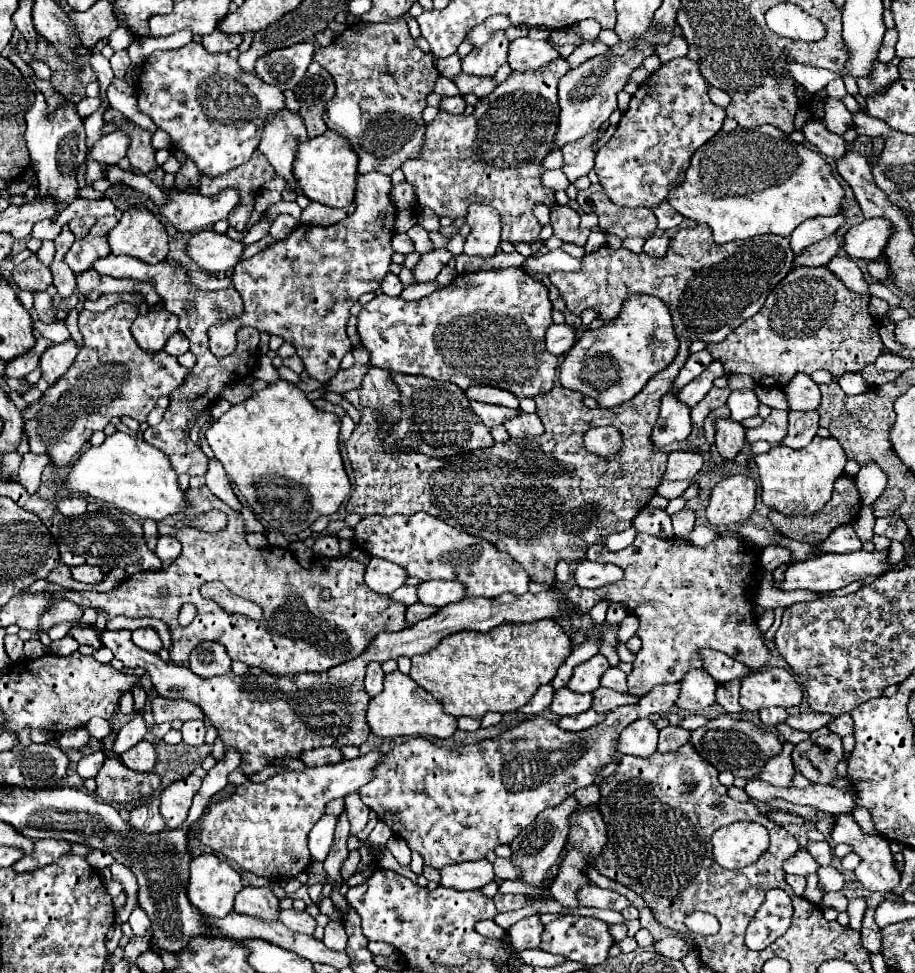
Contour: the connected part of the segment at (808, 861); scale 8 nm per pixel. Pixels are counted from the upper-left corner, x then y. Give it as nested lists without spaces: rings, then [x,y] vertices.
[[[801,849],[799,853],[795,853],[791,859],[787,859],[783,863],[783,869],[785,873],[791,873],[791,875],[801,875],[801,877],[809,877],[811,873],[815,873],[819,869],[817,861],[807,853],[807,849]]]

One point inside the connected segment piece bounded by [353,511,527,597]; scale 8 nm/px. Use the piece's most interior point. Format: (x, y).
(427, 548)

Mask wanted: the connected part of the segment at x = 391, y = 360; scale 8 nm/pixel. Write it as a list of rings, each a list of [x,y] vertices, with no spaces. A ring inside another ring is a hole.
[[[501,267],[457,275],[455,281],[419,301],[377,295],[359,313],[359,337],[369,349],[371,365],[407,371],[459,387],[495,385],[521,397],[551,391],[557,357],[545,351],[545,331],[553,325],[547,287],[523,275],[523,269]]]

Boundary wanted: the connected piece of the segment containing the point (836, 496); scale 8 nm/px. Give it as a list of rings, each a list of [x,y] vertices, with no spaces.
[[[841,475],[841,477],[837,477],[837,481],[835,481],[835,489],[833,489],[831,501],[829,501],[821,511],[817,511],[815,515],[801,517],[801,515],[783,515],[783,513],[779,513],[779,511],[771,511],[771,513],[769,513],[769,521],[773,523],[773,527],[775,527],[781,535],[785,535],[785,537],[789,537],[789,539],[805,541],[805,543],[817,543],[817,541],[827,539],[829,533],[835,531],[835,527],[853,523],[853,521],[859,517],[859,509],[861,509],[861,497],[859,497],[859,493],[857,493],[855,479],[853,479],[851,475]]]

